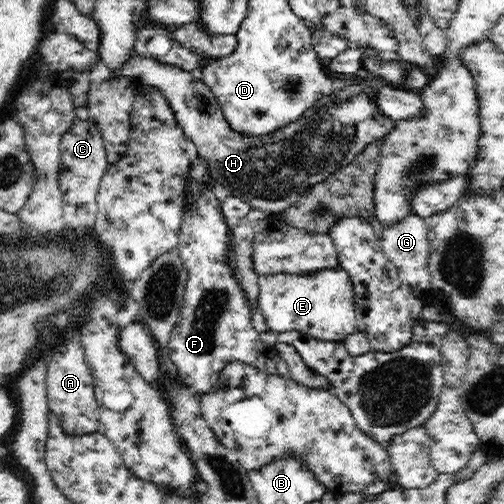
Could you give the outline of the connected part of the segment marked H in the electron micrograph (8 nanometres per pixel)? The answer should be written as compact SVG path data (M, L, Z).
M132 56L116 72L102 63L92 66L89 71L92 83L112 80L114 75L126 76L137 83L161 89L186 138L197 146L199 156L209 167L212 181L222 184L228 196L241 198L253 209L265 214L286 210L298 202L311 186L350 164L372 142L383 141L386 134L394 130L395 120L374 104L374 84L366 86L366 92L372 92L372 98L364 92L349 99L324 95L296 122L273 133L254 136L238 133L230 127L230 123L226 123L212 89L194 72L164 64L154 57L140 56Z

